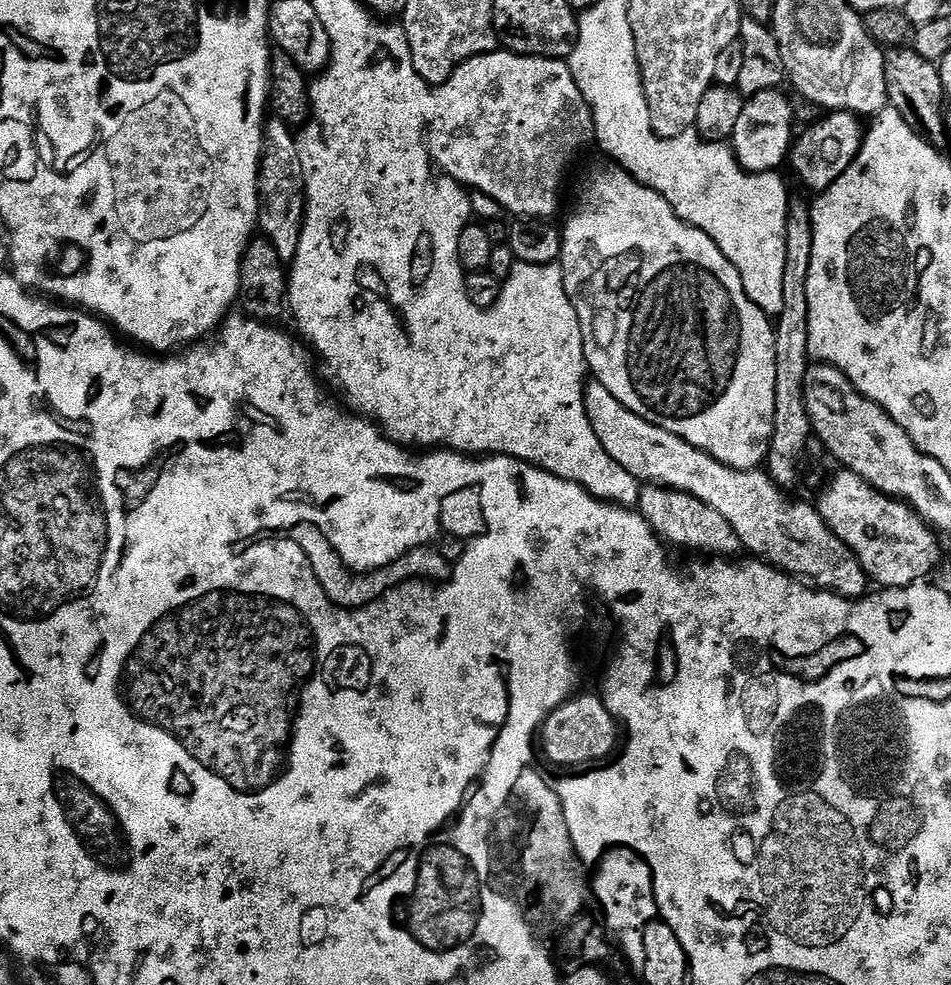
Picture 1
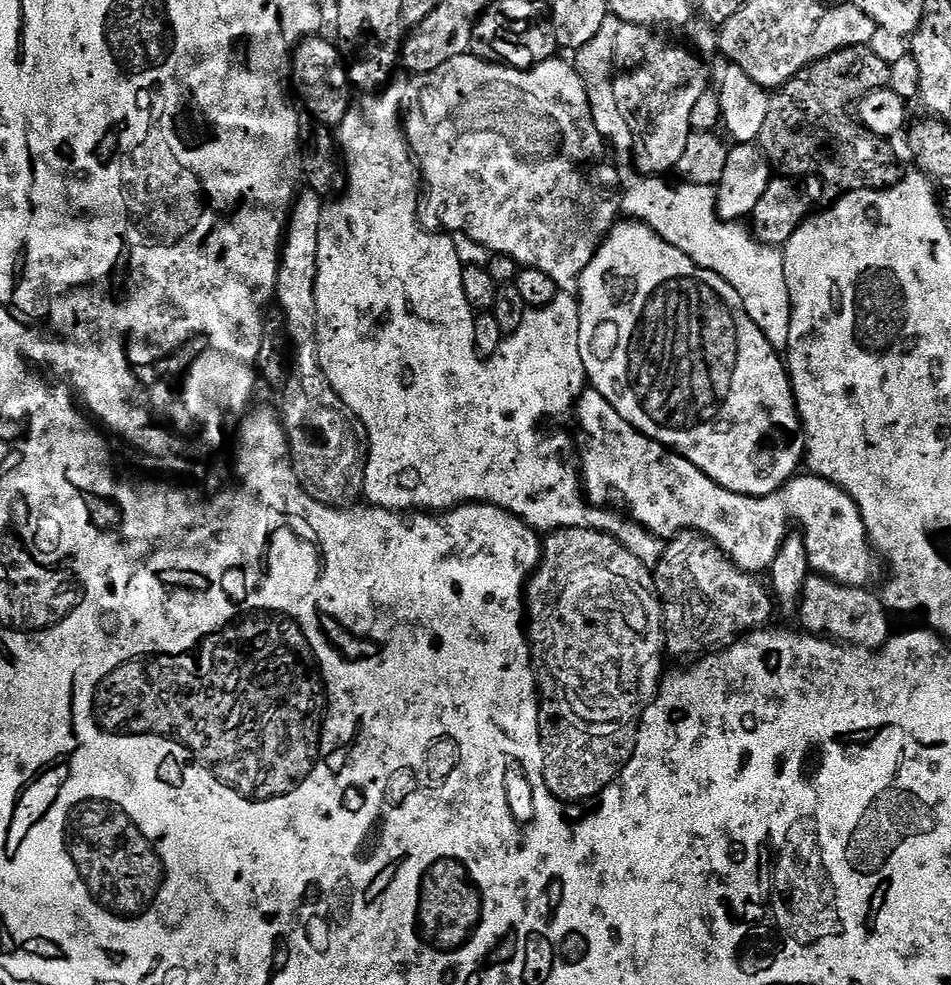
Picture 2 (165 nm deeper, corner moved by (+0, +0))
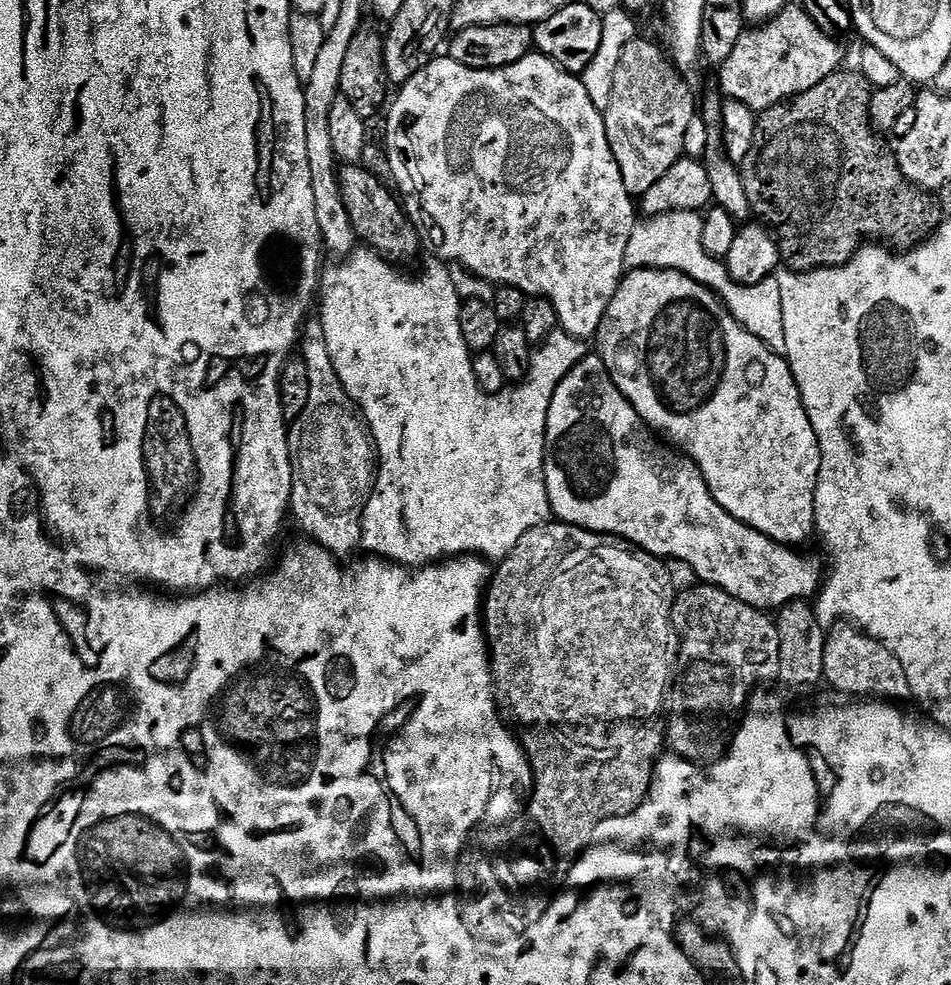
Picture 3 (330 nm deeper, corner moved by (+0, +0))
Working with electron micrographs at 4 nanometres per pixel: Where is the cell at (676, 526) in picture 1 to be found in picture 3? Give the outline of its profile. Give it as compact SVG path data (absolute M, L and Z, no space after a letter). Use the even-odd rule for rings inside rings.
M701 583L697 587L679 593L675 598L677 600L673 599L671 601L670 611L672 613L674 636L678 641L678 675L675 677L674 683L670 688L670 712L672 708L672 717L668 720L668 728L666 727L666 740L670 748L672 744L671 751L675 755L683 756L684 759L692 761L697 766L708 766L719 760L727 752L730 737L733 735L742 713L749 707L754 693L759 689L756 687L759 684L768 684L771 680L773 682L777 679L779 674L779 632L776 629L775 619L767 611L755 608L754 606L746 606L746 602L738 602L738 598L734 598L722 591L722 589L714 588L710 584Z

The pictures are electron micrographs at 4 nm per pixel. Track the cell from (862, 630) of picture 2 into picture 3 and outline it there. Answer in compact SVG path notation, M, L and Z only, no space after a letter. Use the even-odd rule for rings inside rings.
M844 622L827 633L823 679L832 688L845 692L848 698L879 698L885 702L904 702L912 696L912 687L887 644L865 636L859 628Z

